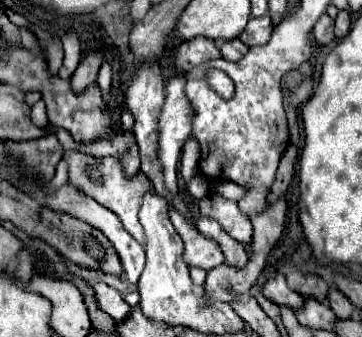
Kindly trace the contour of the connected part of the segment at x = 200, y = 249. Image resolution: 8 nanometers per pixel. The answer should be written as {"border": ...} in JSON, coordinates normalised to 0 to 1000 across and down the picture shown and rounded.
{"border":[[[483,617],[467,623],[472,659],[489,677],[494,700],[511,718],[511,777],[517,789],[550,789],[561,801],[583,801],[605,783],[622,777],[622,760],[610,754],[610,736],[599,730],[599,718],[588,718],[583,706],[561,700],[511,635],[489,629]]]}

